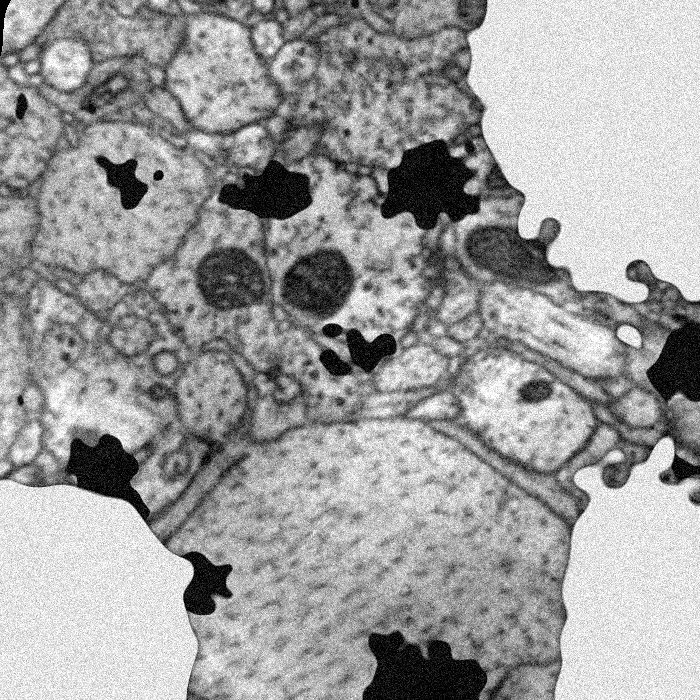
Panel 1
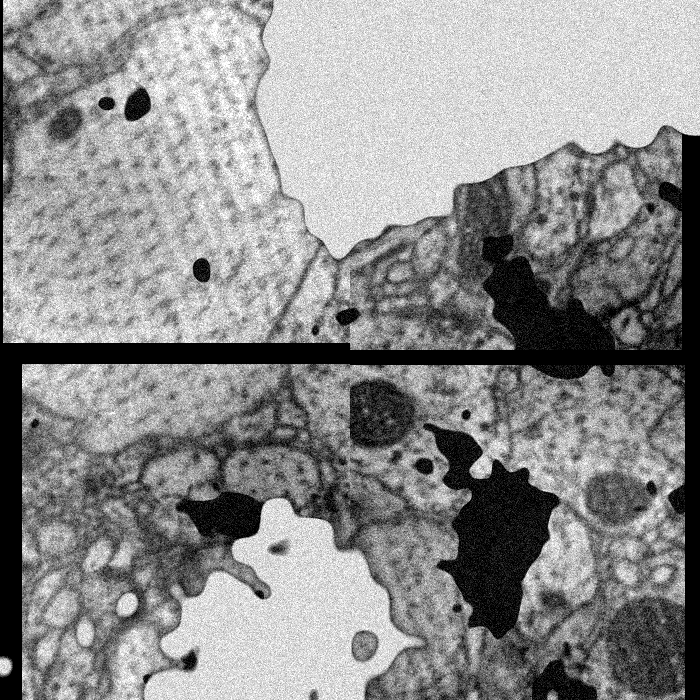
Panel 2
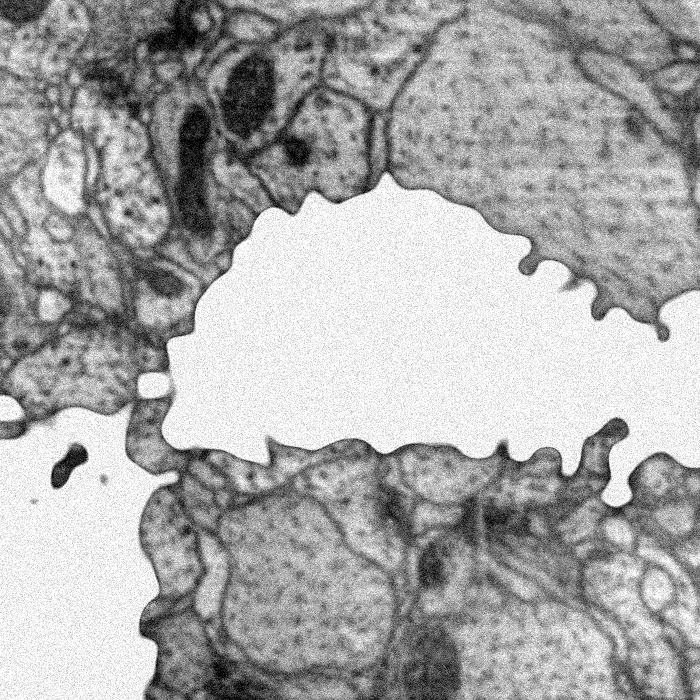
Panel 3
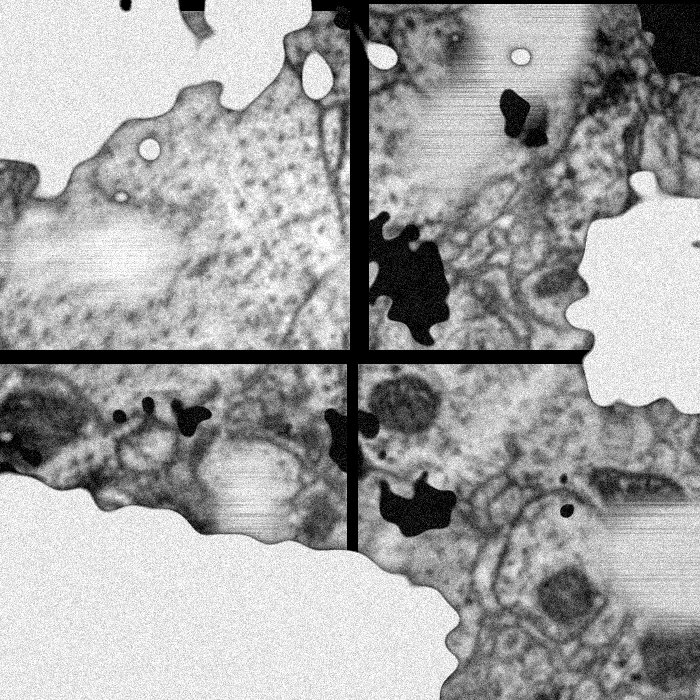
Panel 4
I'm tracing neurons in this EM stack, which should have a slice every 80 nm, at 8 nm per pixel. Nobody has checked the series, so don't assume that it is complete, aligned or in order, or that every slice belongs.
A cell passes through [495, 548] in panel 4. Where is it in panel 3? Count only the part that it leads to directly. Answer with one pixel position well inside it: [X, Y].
[207, 593]

